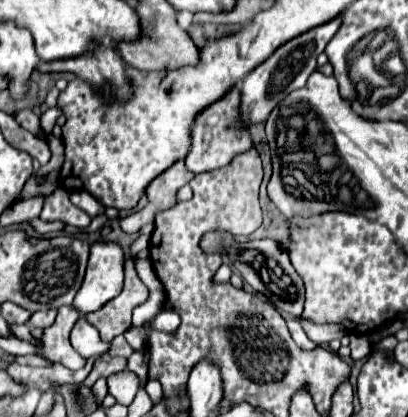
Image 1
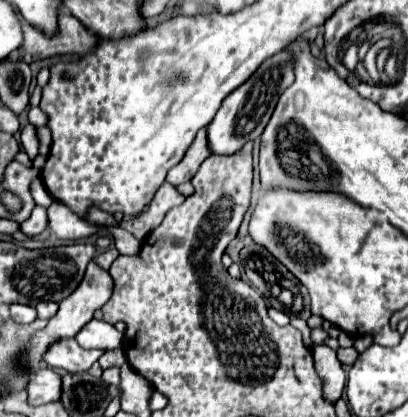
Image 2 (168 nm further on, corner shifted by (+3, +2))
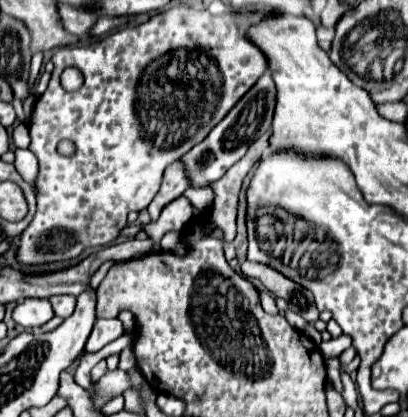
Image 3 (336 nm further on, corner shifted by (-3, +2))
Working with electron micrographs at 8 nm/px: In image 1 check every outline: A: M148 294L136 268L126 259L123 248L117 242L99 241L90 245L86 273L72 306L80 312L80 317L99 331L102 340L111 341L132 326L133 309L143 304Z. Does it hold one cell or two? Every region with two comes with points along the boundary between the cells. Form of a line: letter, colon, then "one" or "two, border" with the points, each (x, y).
A: two, border (126, 259), (123, 262), (123, 284), (119, 293), (99, 309), (88, 312), (84, 316)

